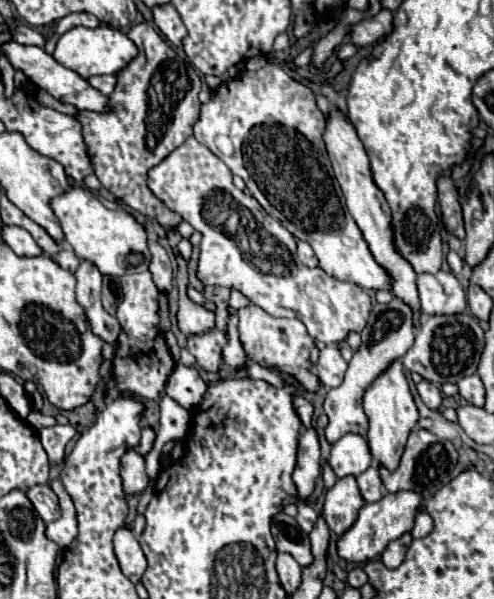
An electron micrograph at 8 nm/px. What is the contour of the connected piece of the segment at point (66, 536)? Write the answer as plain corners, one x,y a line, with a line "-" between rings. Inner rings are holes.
60,479
52,481
50,487
58,495
58,503
60,503
60,509
62,509
62,517
46,525
46,537
50,541
54,541
58,547
68,547
74,541
76,533
78,533
74,503
72,503
70,495
66,493
66,489
62,487

